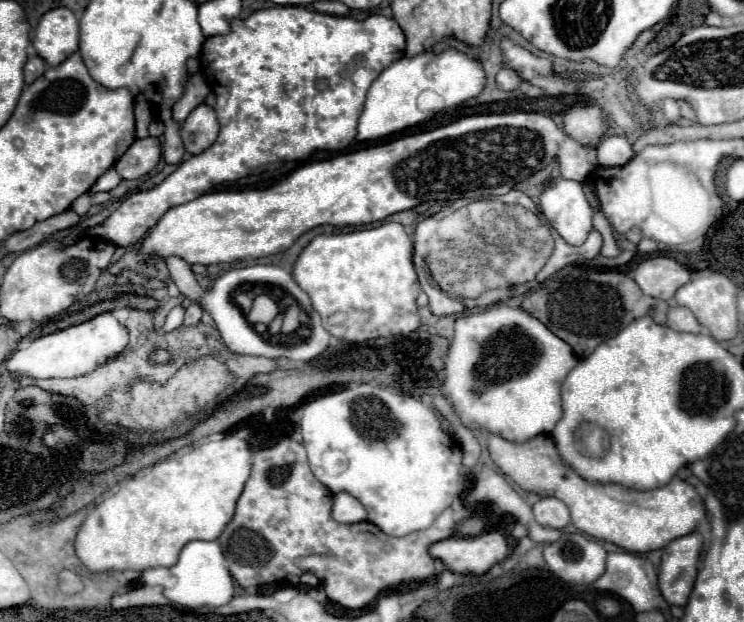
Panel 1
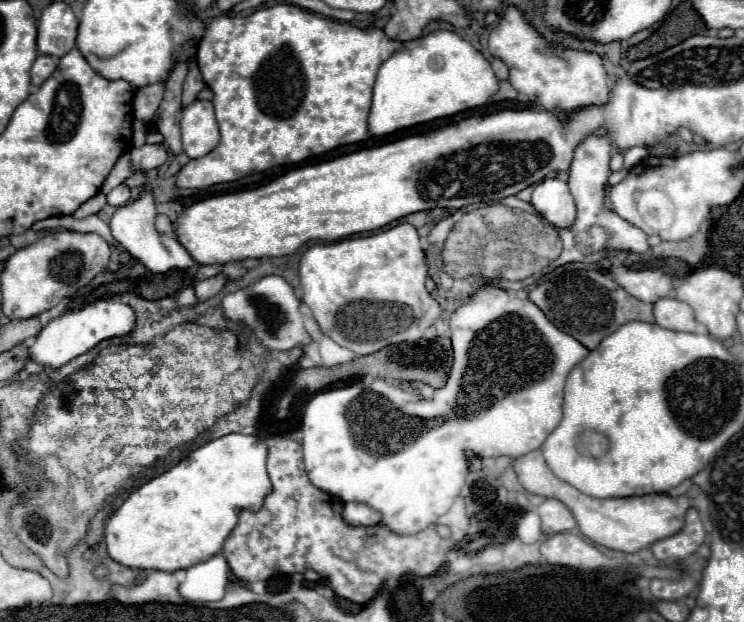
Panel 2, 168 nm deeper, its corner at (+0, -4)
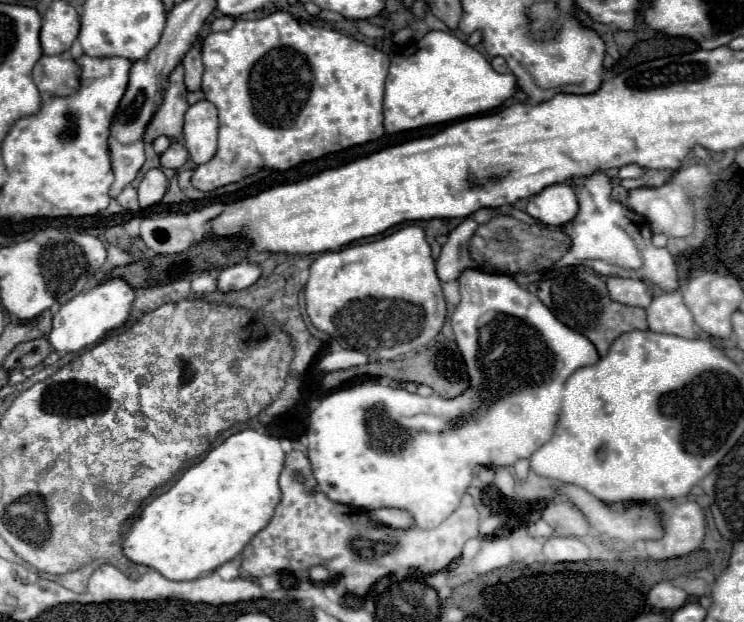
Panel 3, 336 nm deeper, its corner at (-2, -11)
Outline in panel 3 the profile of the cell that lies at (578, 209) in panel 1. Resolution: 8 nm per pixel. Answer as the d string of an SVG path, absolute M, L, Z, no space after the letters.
M569 184L547 186L527 204L527 214L549 226L563 226L577 214L577 196Z

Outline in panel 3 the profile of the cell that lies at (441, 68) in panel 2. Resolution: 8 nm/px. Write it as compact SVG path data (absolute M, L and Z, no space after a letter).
M429 32L421 40L409 44L399 54L393 56L391 68L385 80L385 98L383 98L383 126L387 134L397 134L403 130L453 122L469 116L477 116L499 108L507 98L511 98L517 90L513 74L497 74L491 64L485 60L481 52L473 46L461 42L457 36L449 32Z

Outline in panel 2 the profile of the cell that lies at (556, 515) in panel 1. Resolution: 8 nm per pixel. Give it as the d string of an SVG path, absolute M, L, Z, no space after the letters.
M545 499L537 507L537 513L541 517L541 523L545 523L545 533L563 533L577 527L573 513L559 499Z

